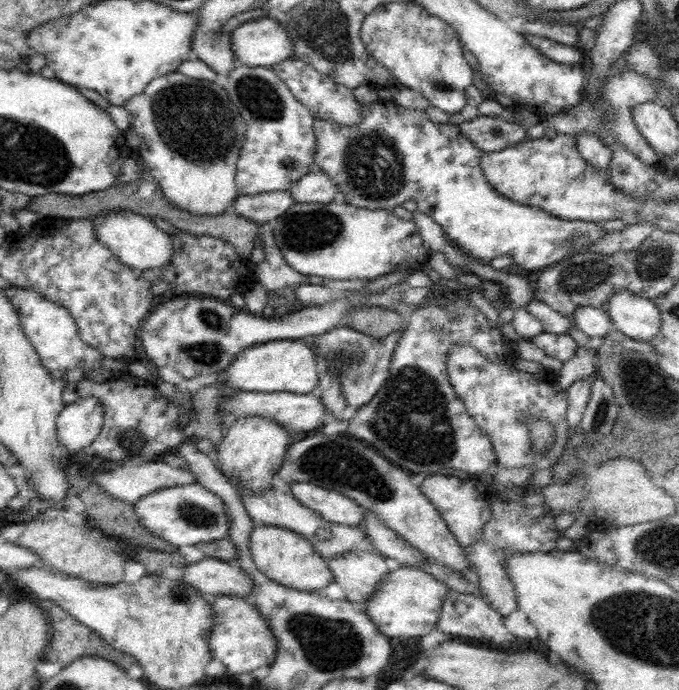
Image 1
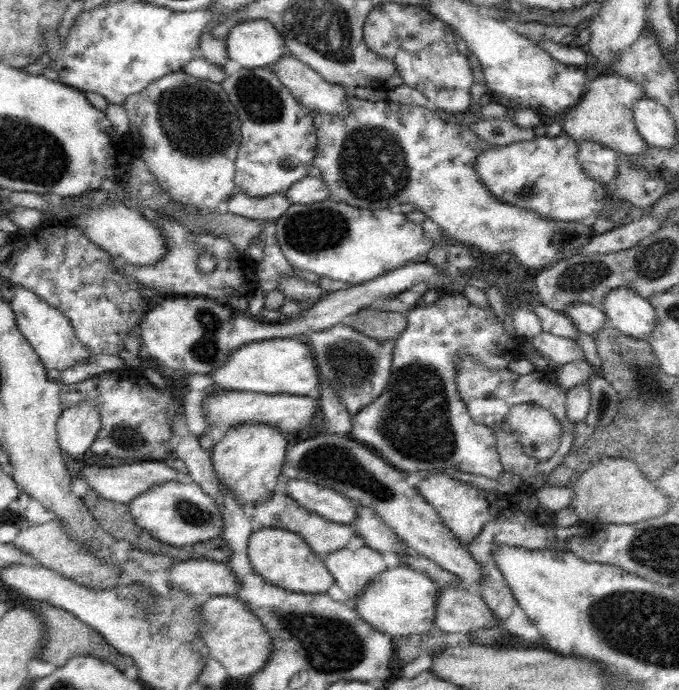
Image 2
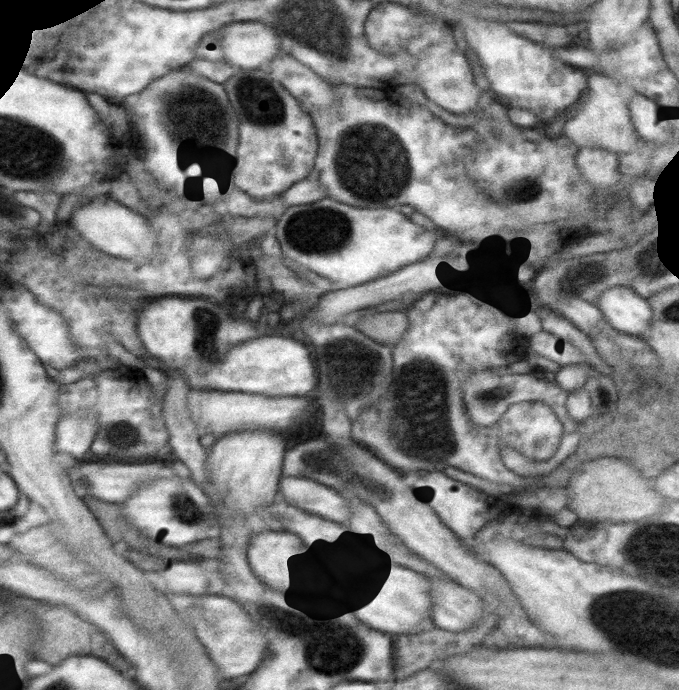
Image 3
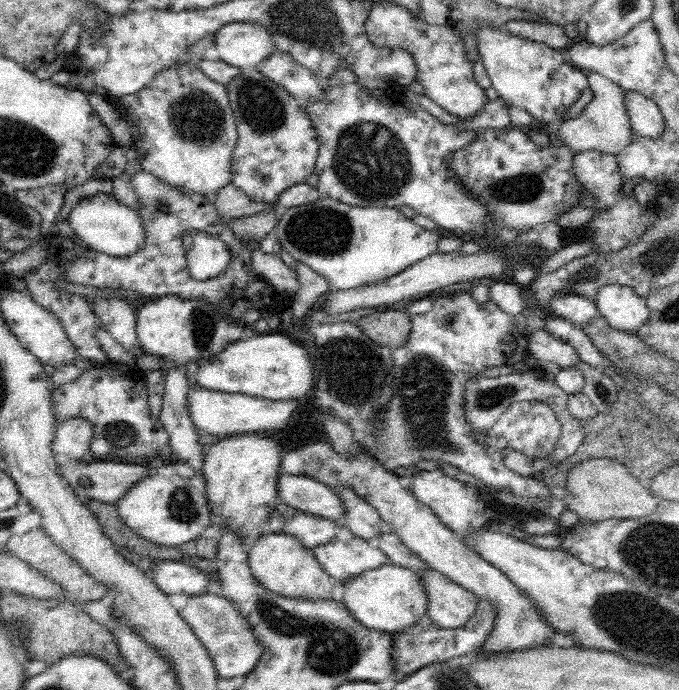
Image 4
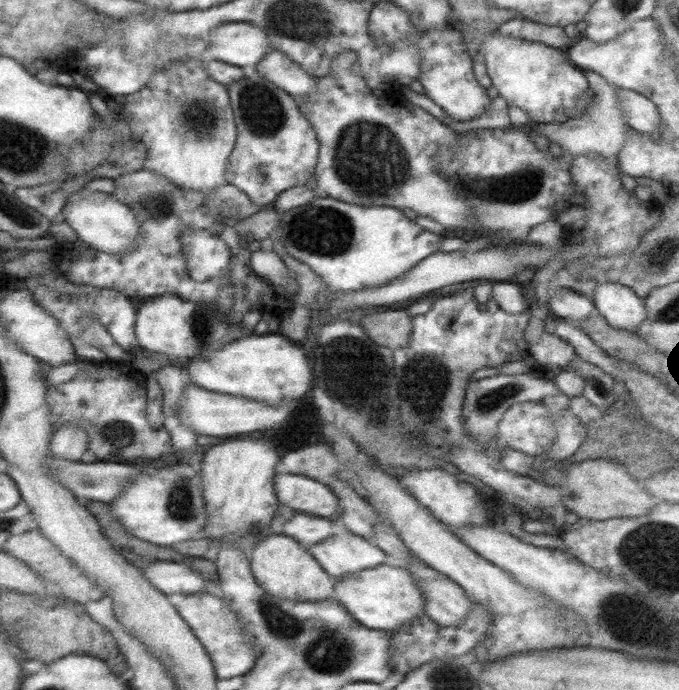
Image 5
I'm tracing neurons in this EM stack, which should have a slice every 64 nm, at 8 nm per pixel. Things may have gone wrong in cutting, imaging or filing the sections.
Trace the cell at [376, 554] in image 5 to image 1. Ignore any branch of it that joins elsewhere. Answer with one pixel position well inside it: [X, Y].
[359, 573]

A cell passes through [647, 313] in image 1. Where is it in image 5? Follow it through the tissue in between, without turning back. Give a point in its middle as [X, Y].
[616, 303]

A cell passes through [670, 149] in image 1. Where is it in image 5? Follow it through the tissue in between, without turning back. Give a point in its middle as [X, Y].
[639, 113]

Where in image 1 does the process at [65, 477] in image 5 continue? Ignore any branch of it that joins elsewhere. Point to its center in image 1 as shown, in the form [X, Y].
[129, 485]

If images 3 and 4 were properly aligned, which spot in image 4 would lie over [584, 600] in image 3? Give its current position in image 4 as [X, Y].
[584, 600]

